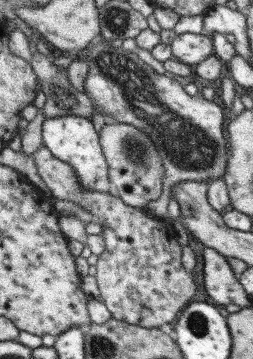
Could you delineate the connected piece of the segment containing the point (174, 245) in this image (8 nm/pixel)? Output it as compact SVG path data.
M43 145L31 156L34 159L34 165L40 179L51 191L53 197L72 201L74 205L78 205L78 207L82 207L89 212L93 217L92 221L103 225L100 234L104 239L104 251L97 255L94 277L99 291L98 299L106 306L111 317L130 325L146 328L158 328L164 323L173 323L179 311L189 304L188 301L194 295L196 285L191 278L191 274L182 267L181 246L177 243L171 221L148 217L143 209L130 207L121 198L108 192L85 190L79 184L79 179L72 167L56 159Z

